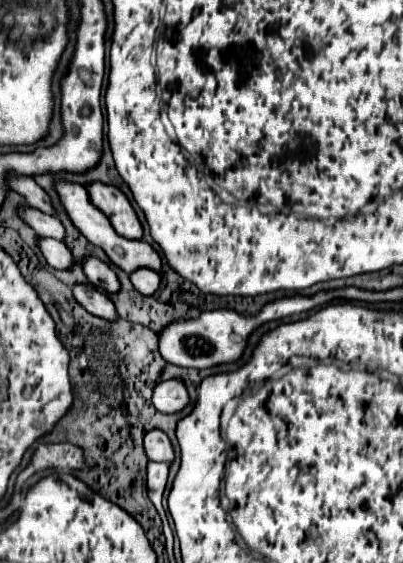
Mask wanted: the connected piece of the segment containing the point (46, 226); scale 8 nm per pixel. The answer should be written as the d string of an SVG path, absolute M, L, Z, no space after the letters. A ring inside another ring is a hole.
M23 207L21 215L23 215L25 223L31 225L39 237L51 237L57 241L65 241L65 227L61 225L61 221L57 217L39 213L37 209L31 209L31 207Z

